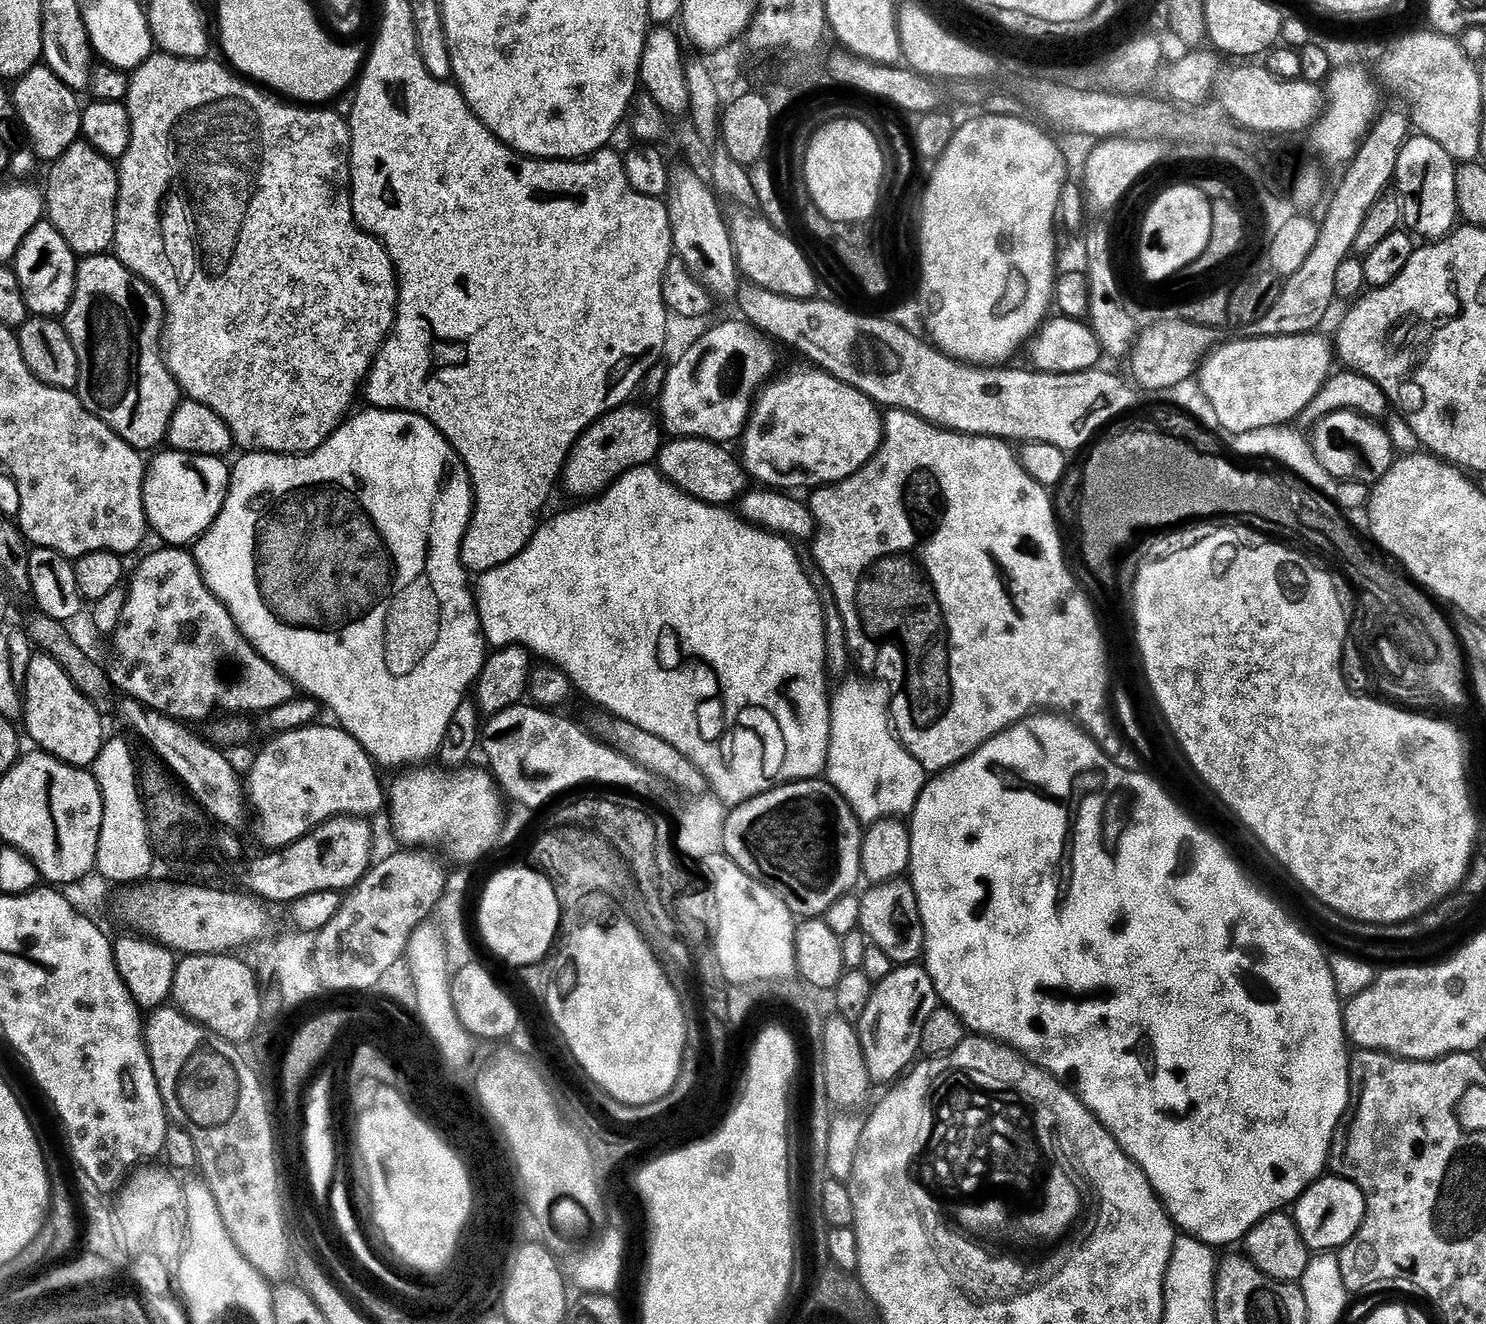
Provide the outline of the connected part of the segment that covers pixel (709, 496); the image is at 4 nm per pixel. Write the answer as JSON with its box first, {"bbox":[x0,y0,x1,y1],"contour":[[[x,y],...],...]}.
{"bbox":[658,437,750,507],"contour":[[[681,437],[665,443],[660,450],[658,466],[661,472],[688,492],[697,500],[706,501],[716,507],[730,506],[737,503],[749,491],[750,477],[741,461],[725,449],[725,445],[717,441]]]}

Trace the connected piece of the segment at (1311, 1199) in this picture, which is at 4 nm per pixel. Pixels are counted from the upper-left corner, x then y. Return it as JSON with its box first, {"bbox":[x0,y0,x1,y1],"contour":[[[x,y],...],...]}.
{"bbox":[1294,1174,1367,1254],"contour":[[[1325,1174],[1314,1181],[1296,1201],[1294,1219],[1309,1249],[1316,1254],[1328,1254],[1352,1243],[1367,1209],[1364,1191],[1353,1180],[1346,1180],[1339,1174]]]}

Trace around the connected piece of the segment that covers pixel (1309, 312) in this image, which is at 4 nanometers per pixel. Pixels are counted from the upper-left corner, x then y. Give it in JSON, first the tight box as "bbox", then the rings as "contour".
{"bbox":[1262,111,1410,336],"contour":[[[1403,111],[1400,112],[1386,113],[1373,126],[1372,133],[1370,128],[1363,137],[1364,145],[1362,142],[1357,147],[1356,156],[1343,173],[1344,181],[1328,204],[1328,213],[1324,220],[1319,221],[1318,242],[1314,245],[1310,258],[1306,258],[1298,274],[1283,281],[1278,302],[1263,318],[1262,324],[1263,327],[1268,327],[1268,336],[1306,336],[1315,333],[1319,329],[1316,327],[1327,318],[1332,303],[1337,303],[1334,282],[1337,279],[1338,266],[1342,266],[1342,262],[1353,255],[1358,234],[1366,222],[1368,212],[1395,181],[1399,152],[1410,137],[1409,117]]]}

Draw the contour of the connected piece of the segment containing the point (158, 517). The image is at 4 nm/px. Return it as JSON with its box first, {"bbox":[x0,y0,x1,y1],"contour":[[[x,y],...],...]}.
{"bbox":[144,450,230,546],"contour":[[[175,450],[161,451],[147,465],[144,473],[144,509],[149,529],[161,536],[168,546],[192,546],[200,539],[200,535],[218,518],[222,506],[226,502],[230,468],[219,456],[195,456],[192,452]]]}

